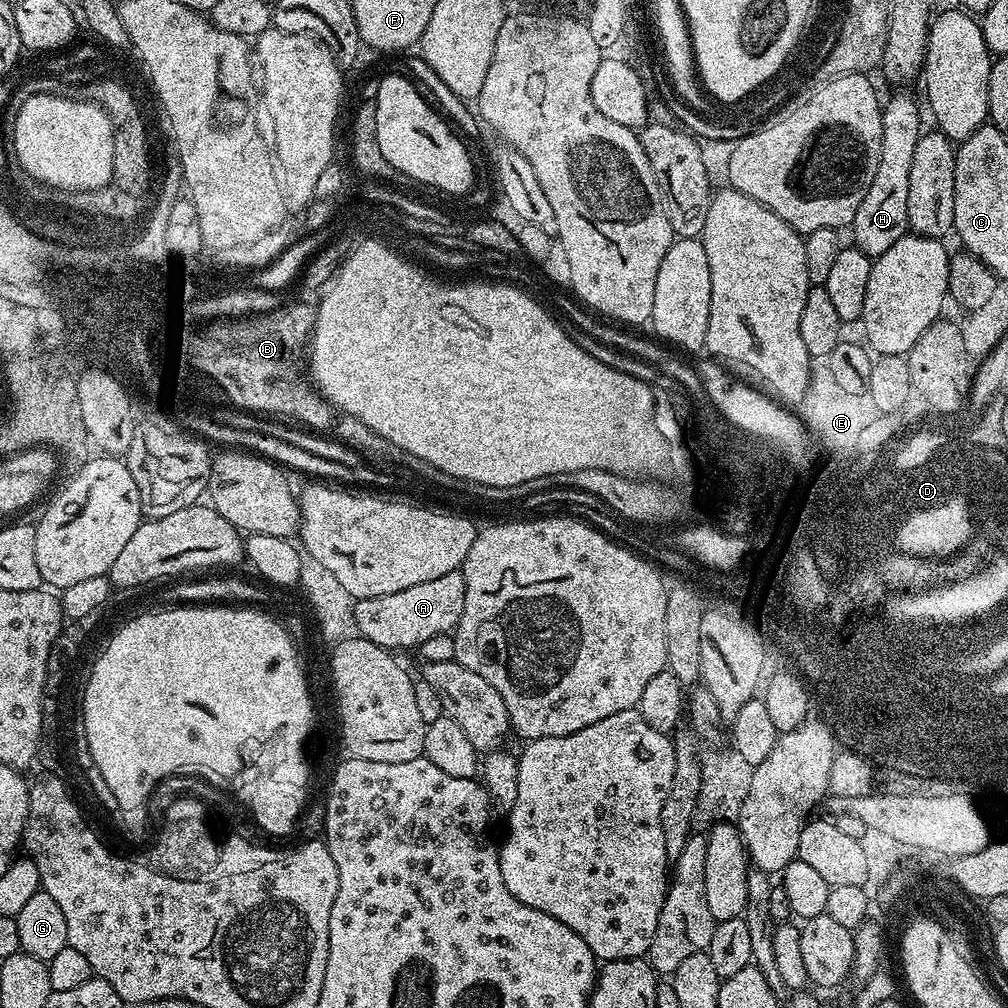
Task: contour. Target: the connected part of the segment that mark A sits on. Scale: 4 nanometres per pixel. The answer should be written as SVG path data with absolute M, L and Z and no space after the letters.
M457 570L442 574L442 578L433 578L430 582L418 582L418 586L406 586L406 590L398 590L394 594L356 600L353 612L359 635L365 640L389 650L416 650L422 642L426 642L426 638L434 638L434 634L451 633L462 618L465 602L464 573Z

